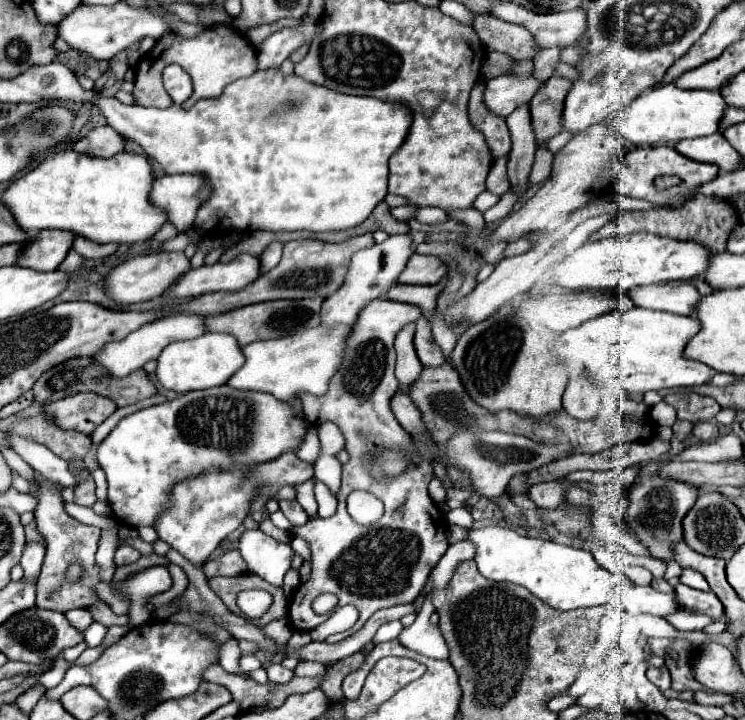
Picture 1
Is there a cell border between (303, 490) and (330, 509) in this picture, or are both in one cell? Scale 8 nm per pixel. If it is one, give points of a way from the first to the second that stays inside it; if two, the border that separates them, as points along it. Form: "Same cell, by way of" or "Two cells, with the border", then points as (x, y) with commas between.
Two cells, with the border (315, 479), (314, 493), (318, 504), (317, 516)

